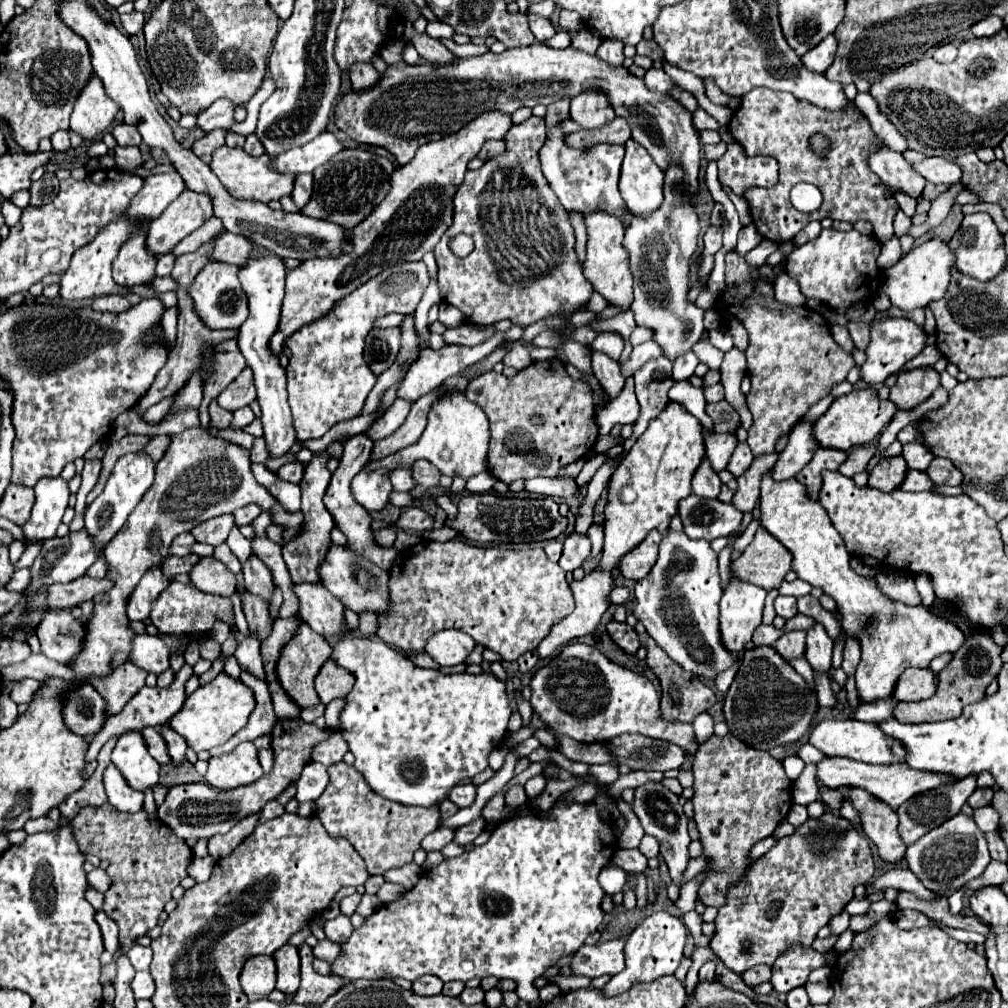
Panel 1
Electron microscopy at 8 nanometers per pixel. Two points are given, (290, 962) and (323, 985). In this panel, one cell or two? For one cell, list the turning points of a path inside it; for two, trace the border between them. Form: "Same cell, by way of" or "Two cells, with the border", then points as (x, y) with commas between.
Two cells, with the border (293, 996), (297, 993), (297, 988), (299, 988), (300, 986), (301, 962), (298, 948)

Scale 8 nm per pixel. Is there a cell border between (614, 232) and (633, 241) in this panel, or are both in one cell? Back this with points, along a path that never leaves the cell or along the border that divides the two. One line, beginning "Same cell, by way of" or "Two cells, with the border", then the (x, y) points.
Two cells, with the border (625, 226), (623, 246), (624, 249), (628, 252), (628, 263), (630, 264), (630, 271), (632, 272), (633, 277), (633, 301), (630, 308)

